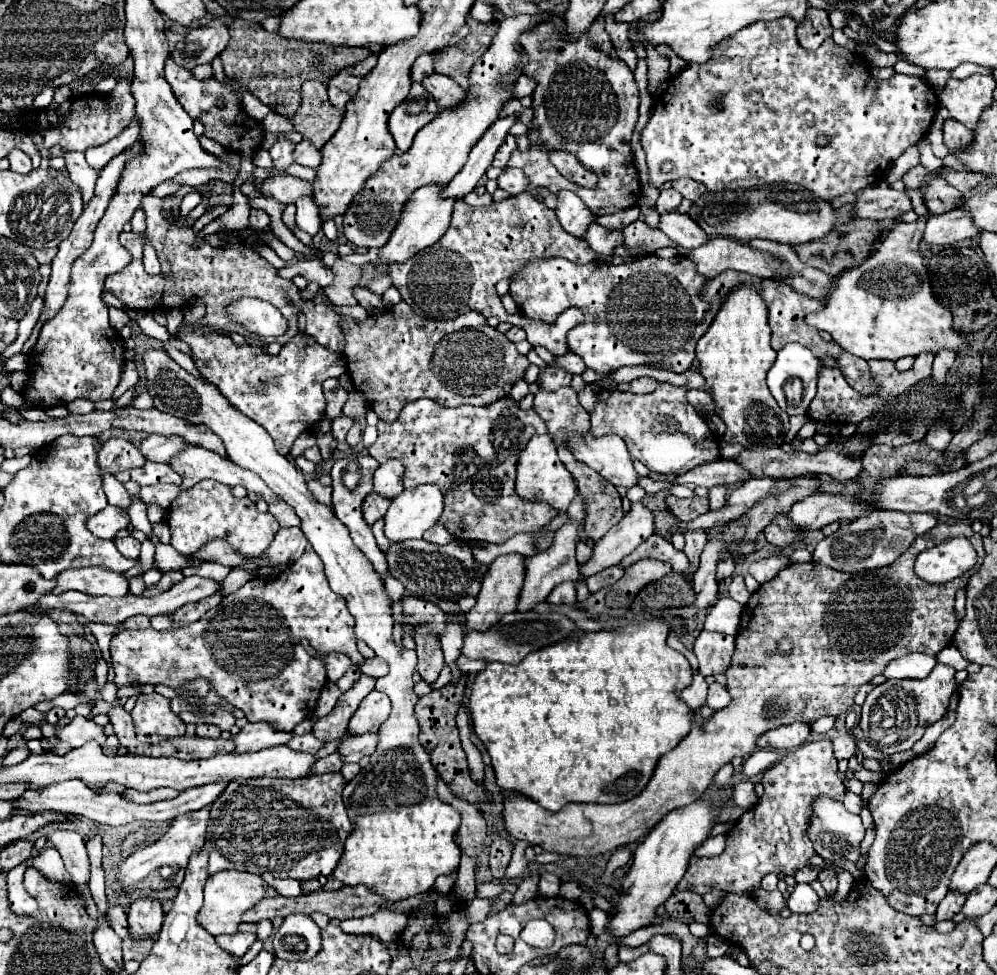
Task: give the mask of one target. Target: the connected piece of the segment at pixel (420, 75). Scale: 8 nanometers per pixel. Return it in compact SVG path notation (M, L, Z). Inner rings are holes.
M433 54L419 56L419 60L415 60L415 64L411 68L411 80L421 82L429 74L433 74Z

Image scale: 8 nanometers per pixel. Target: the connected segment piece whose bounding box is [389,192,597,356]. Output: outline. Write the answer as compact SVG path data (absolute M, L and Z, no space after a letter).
M523 192L483 208L473 208L463 200L457 200L451 226L439 238L439 242L417 252L403 264L391 264L389 276L403 300L423 318L453 320L469 310L477 310L485 318L497 316L503 322L521 326L527 332L531 346L545 346L551 354L559 356L567 352L565 334L583 320L583 312L579 308L569 308L555 324L543 324L537 320L527 320L523 314L509 316L495 292L495 284L509 278L519 266L525 264L525 260L557 256L579 264L587 264L597 258L597 254L583 240L563 232L551 208L535 200L533 194Z

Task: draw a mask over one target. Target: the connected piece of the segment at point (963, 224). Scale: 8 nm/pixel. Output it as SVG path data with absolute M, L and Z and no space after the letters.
M951 210L951 212L945 212L945 214L937 214L937 216L933 214L927 220L921 242L923 244L947 246L947 244L955 244L955 242L965 240L965 238L973 238L979 232L981 230L973 226L967 212Z

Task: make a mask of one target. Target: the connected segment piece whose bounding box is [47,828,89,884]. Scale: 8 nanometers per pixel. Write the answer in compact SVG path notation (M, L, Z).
M57 828L47 838L61 854L67 872L73 876L75 884L87 884L89 880L89 860L85 852L85 842L75 830Z

